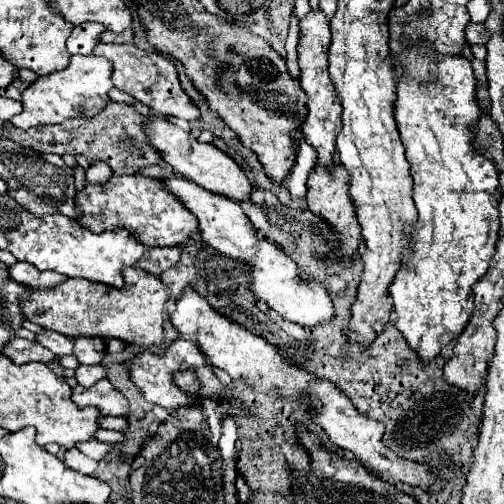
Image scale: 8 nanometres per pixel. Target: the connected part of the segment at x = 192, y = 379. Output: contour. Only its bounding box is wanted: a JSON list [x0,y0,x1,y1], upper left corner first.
[174,371,200,397]

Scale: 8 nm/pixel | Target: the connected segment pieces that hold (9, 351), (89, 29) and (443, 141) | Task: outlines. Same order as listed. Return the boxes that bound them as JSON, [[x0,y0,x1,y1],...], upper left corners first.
[[4,339,56,365],[66,23,106,55],[390,41,500,363]]

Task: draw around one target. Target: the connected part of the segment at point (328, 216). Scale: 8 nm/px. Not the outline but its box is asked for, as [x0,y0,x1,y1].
[308,165,362,257]

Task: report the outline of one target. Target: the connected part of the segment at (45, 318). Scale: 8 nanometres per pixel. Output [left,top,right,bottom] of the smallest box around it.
[20,267,168,347]

